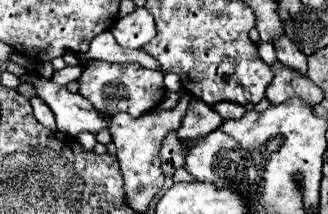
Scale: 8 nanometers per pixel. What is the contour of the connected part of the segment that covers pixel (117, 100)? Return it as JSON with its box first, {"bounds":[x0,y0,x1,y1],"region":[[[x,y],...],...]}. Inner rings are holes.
{"bounds":[79,60,163,116],"region":[[[93,60],[83,68],[83,74],[79,78],[79,94],[85,96],[103,116],[115,116],[119,112],[141,116],[141,112],[155,108],[163,100],[163,72],[147,70],[139,64],[111,64]]]}

